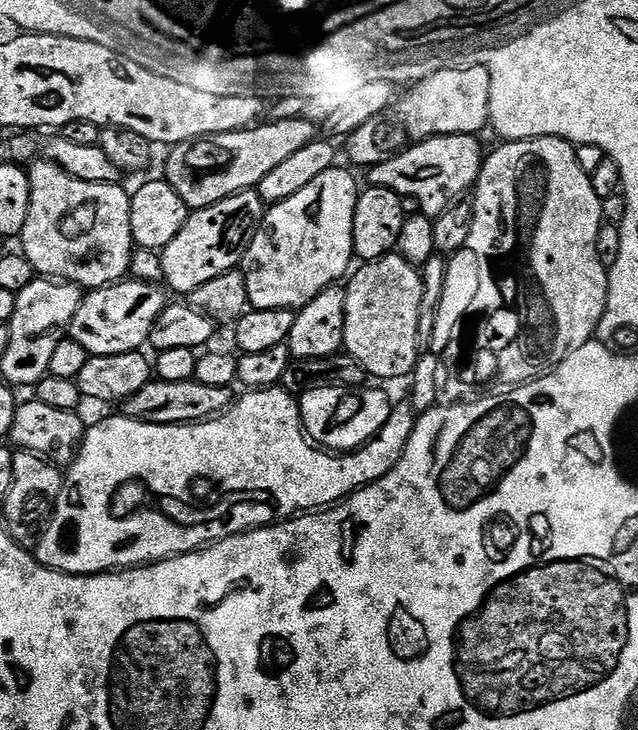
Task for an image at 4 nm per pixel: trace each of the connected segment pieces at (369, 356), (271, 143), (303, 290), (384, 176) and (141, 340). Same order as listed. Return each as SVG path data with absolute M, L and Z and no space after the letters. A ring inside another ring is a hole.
M398 254L369 260L359 267L351 273L344 293L346 322L343 351L380 380L411 377L422 355L418 348L418 314L422 310L424 290L421 273L417 265L406 262Z
M299 118L295 120L273 120L257 123L251 128L243 128L237 132L227 132L226 134L210 134L209 136L199 136L193 140L187 140L181 144L171 145L167 149L168 161L164 164L163 179L186 202L189 210L214 206L214 202L222 202L239 192L247 192L255 189L270 174L270 170L276 169L281 162L286 162L286 158L291 158L302 146L306 146L310 141L317 139L318 128L315 123Z
M333 166L326 174L318 174L310 186L265 211L264 221L256 227L242 261L252 308L305 308L319 292L349 275L354 264L352 247L358 187L355 178L340 167Z
M475 135L429 136L426 140L421 140L404 148L395 156L391 156L388 161L382 161L378 165L369 167L366 172L368 174L367 183L378 188L389 188L399 192L404 198L413 196L420 203L419 211L423 215L433 218L441 216L450 205L465 195L464 191L467 193L475 185L480 176L480 169L484 167L486 152L485 149L480 149L478 140ZM396 172L400 172L400 180L395 180Z
M125 278L119 284L110 284L107 288L89 291L81 299L78 310L68 327L67 335L74 342L78 342L78 346L88 351L89 356L109 356L141 351L148 344L148 335L158 314L162 314L164 309L166 297L163 291L165 292L165 289L160 284L147 284L131 278Z

